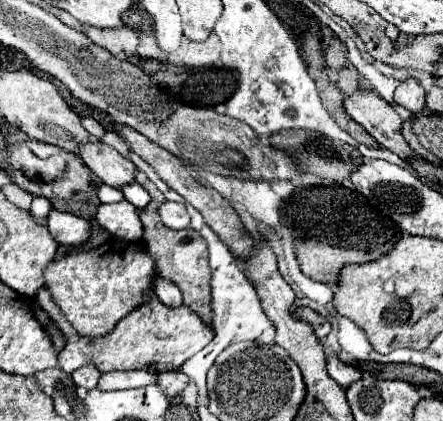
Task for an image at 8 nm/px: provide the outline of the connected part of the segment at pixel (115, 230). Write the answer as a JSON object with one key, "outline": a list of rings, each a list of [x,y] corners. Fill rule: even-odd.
{"outline":[[[125,199],[119,203],[101,205],[97,211],[97,223],[121,241],[139,241],[143,237],[137,209]]]}

